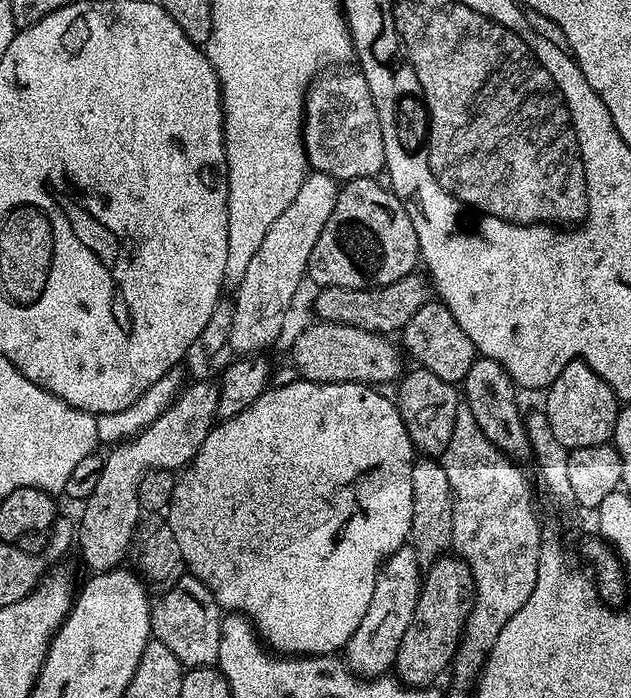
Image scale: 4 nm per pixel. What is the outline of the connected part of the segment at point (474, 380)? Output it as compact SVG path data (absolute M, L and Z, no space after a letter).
M480 356L466 370L466 378L462 381L462 400L474 414L474 422L490 438L490 442L505 456L516 462L524 462L530 456L530 437L524 428L525 413L520 413L520 404L516 401L518 389L510 374L498 362Z

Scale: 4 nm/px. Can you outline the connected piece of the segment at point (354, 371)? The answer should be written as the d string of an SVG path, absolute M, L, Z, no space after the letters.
M315 322L304 328L292 344L292 360L301 377L319 384L367 384L384 386L399 381L405 371L401 349L391 344L387 335L358 330L345 324Z

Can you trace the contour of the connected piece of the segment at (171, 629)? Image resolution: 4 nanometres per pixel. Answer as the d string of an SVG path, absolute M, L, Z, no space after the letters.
M191 574L171 581L161 592L164 593L157 600L155 597L151 605L151 635L162 642L162 646L166 646L166 650L170 650L170 654L174 654L185 669L215 665L218 661L222 609L214 594Z

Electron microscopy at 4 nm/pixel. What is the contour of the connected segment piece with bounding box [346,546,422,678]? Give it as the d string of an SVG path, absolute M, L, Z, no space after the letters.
M411 546L399 548L394 554L384 557L376 575L370 606L346 649L346 663L357 676L383 676L395 665L402 634L406 634L406 626L410 626L414 618L414 606L418 606L421 579L422 564Z

